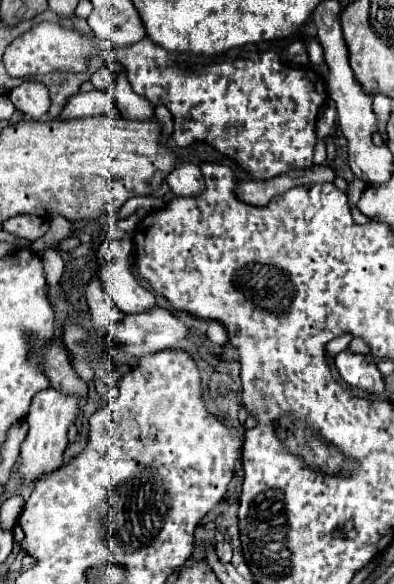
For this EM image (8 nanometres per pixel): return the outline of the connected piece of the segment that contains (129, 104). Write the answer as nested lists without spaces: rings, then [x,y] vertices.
[[[125,69],[121,73],[117,73],[117,87],[113,91],[113,97],[125,119],[139,119],[139,121],[153,119],[153,105],[131,89]]]

